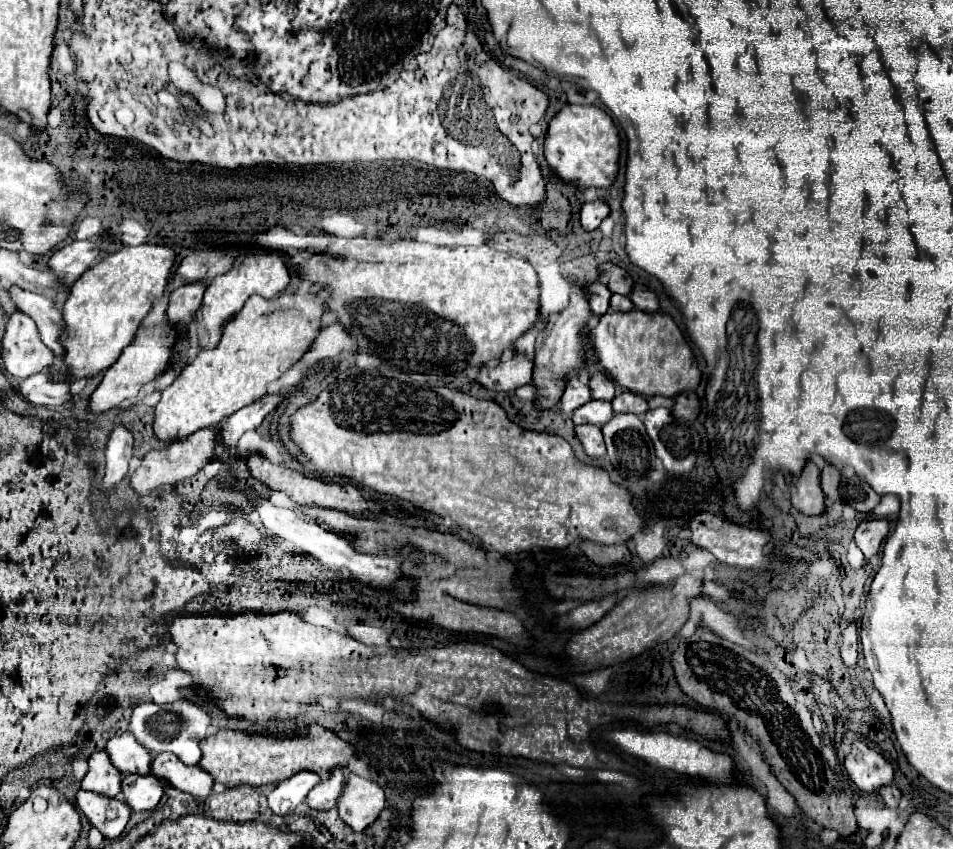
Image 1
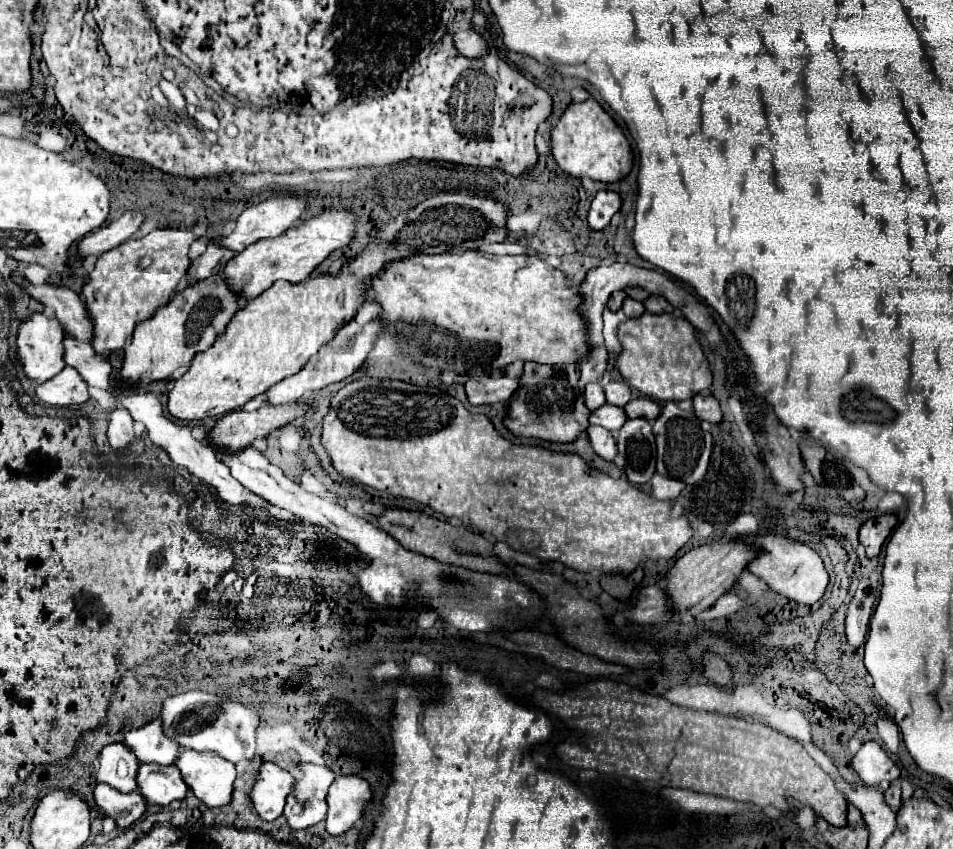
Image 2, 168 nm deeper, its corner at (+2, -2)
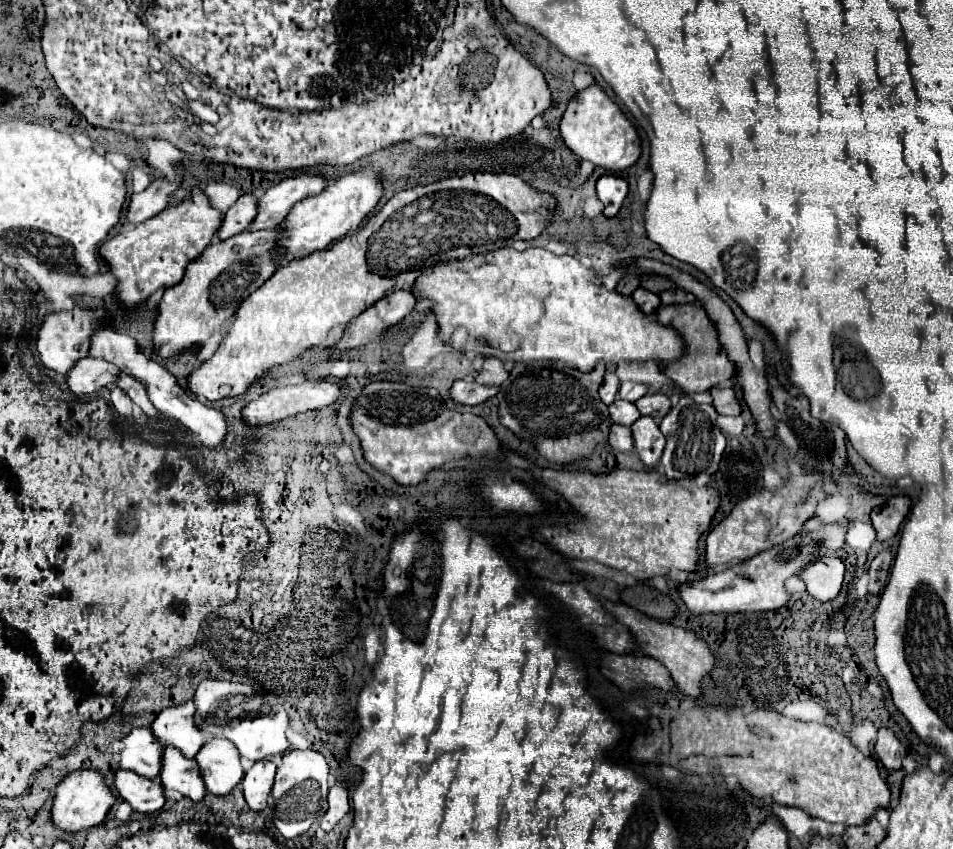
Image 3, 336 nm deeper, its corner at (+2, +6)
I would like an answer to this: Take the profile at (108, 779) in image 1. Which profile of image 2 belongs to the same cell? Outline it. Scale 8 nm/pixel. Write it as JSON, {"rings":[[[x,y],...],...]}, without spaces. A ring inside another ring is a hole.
{"rings":[[[113,742],[101,750],[101,762],[99,762],[97,782],[111,784],[113,788],[121,792],[137,790],[135,774],[139,770],[139,760],[135,760],[135,754],[123,744]]]}

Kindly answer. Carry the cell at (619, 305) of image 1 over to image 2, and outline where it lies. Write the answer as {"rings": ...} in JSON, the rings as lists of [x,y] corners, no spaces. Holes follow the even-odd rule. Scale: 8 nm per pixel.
{"rings":[[[627,298],[623,302],[623,312],[625,312],[627,318],[639,318],[645,312],[645,306],[643,306],[643,302],[637,302],[633,298]]]}

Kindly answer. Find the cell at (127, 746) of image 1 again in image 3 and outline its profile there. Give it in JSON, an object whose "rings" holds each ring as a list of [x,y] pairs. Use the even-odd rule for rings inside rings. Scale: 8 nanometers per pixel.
{"rings":[[[189,702],[167,706],[157,714],[151,724],[151,734],[161,746],[173,746],[181,750],[185,758],[193,758],[207,738],[193,726],[195,706]]]}

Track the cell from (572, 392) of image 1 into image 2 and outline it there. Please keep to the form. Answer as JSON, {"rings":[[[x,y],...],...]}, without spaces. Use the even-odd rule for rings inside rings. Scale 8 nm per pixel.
{"rings":[[[587,384],[585,402],[587,402],[587,408],[591,408],[591,410],[597,410],[599,406],[607,404],[607,398],[603,396],[603,386],[601,384]]]}

